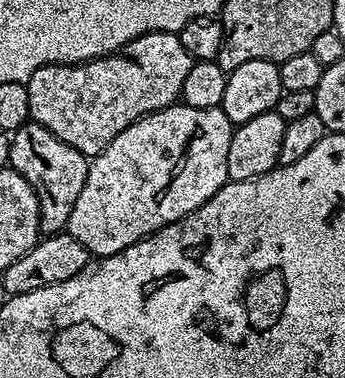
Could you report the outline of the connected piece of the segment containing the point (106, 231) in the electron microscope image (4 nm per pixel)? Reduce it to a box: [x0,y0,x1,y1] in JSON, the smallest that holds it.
[65,105,233,257]

